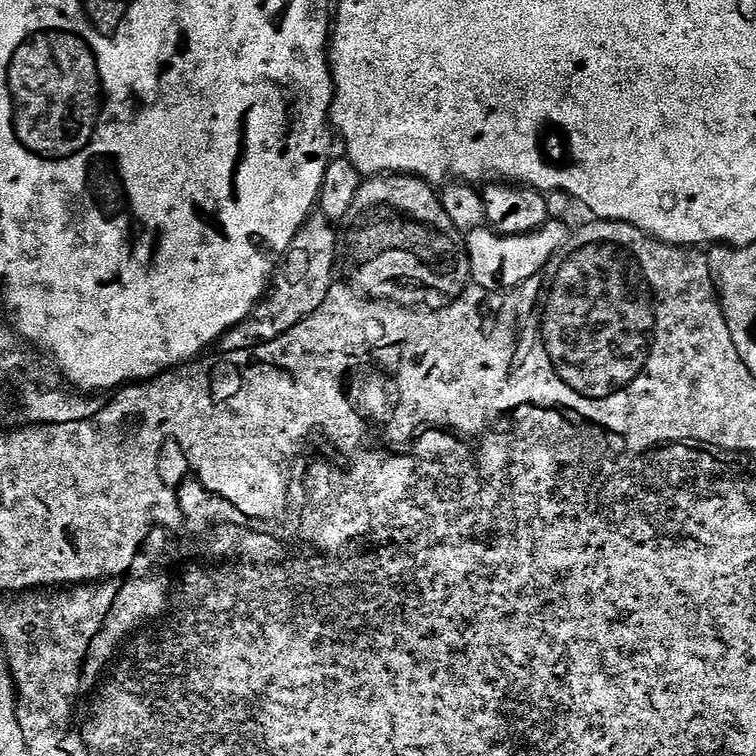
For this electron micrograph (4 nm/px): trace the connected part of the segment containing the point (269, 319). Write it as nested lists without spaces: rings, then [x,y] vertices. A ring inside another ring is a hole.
[[[320,212],[313,213],[283,255],[284,262],[277,267],[264,299],[247,319],[237,328],[231,328],[218,341],[219,351],[225,353],[256,348],[286,334],[298,322],[314,314],[336,283],[334,270],[338,268],[338,247],[338,232],[333,223]]]

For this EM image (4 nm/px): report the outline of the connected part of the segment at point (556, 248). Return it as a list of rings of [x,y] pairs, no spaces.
[[[556,218],[549,219],[548,223],[543,224],[537,232],[531,232],[526,236],[499,236],[497,232],[491,230],[467,233],[468,257],[472,267],[471,283],[477,288],[484,288],[489,294],[520,288],[527,280],[533,279],[532,281],[535,281],[547,268],[549,262],[559,256],[561,250],[567,246],[569,239],[570,228],[567,228],[562,221],[556,220]]]

